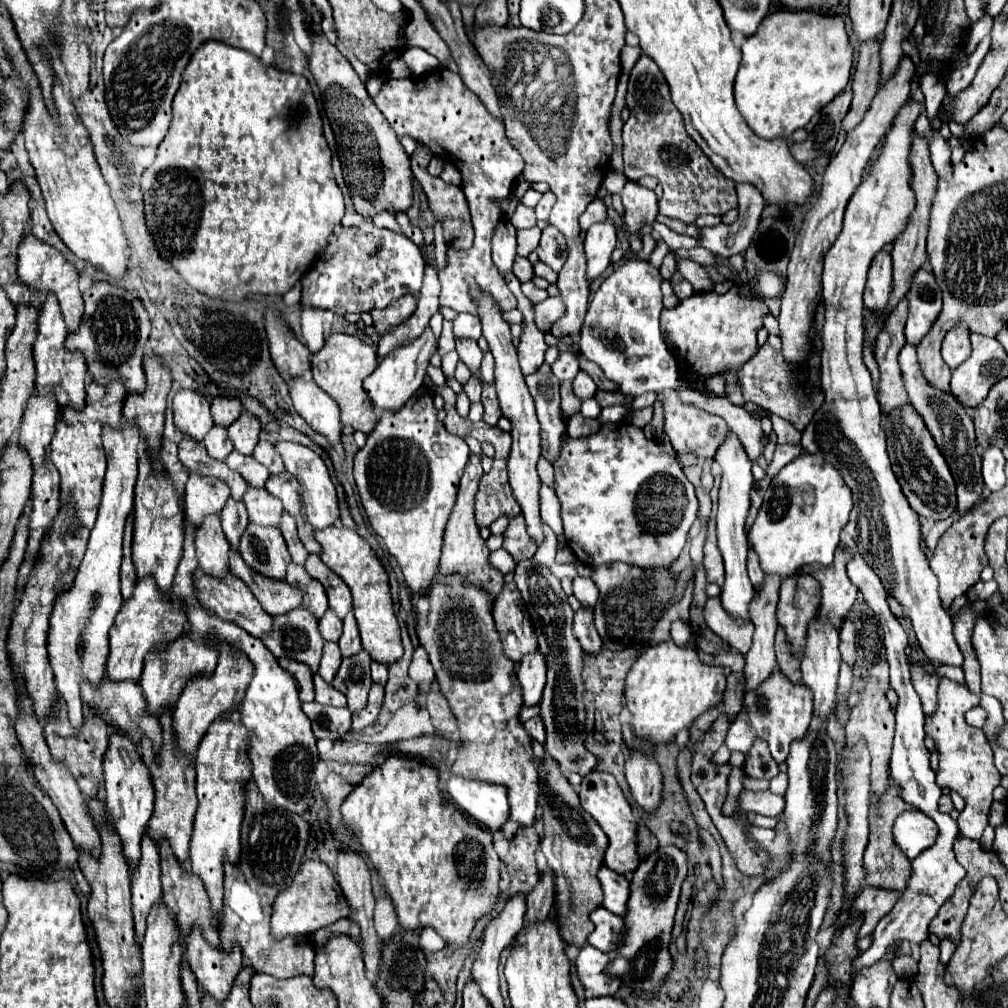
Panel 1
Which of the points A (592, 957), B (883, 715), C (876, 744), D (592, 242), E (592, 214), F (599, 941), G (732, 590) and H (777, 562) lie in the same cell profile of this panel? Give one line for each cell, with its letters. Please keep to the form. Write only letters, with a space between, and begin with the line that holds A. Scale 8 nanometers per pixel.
A
B C
D
E
F
G
H

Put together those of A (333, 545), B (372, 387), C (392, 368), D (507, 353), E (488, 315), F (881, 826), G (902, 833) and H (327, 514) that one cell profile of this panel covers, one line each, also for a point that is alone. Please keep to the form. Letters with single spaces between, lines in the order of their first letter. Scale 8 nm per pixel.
A
B C
D E
F
G
H

